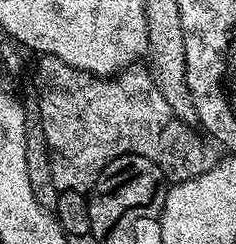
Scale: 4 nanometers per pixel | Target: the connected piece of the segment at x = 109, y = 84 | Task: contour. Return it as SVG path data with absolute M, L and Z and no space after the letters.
M43 55L38 60L38 124L51 153L53 183L57 188L86 194L111 160L130 153L158 158L161 133L173 116L151 73L139 69L143 67L132 67L114 77L97 77L56 57Z

